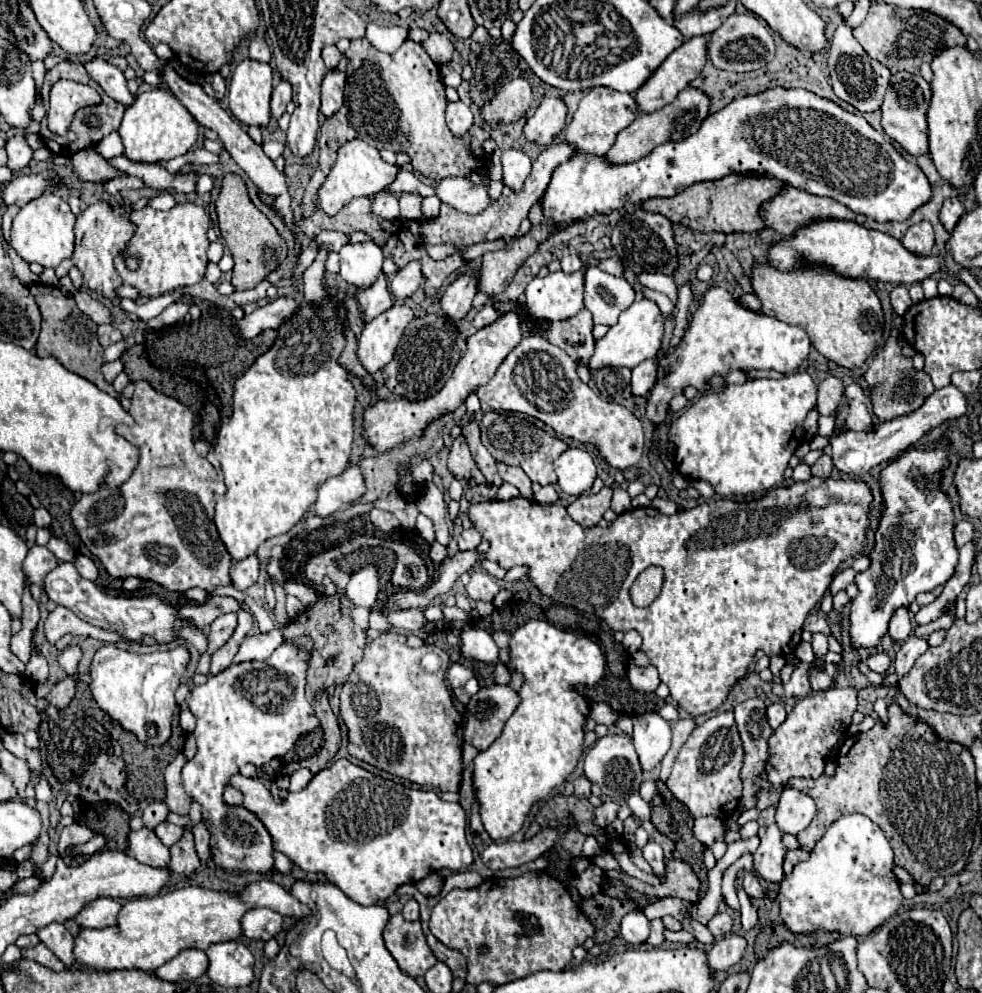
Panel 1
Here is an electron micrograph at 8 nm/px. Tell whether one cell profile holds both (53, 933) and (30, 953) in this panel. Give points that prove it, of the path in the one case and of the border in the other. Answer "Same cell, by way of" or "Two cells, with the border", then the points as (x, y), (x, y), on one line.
Two cells, with the border (41, 943), (45, 944), (52, 952), (54, 952), (54, 954), (68, 968)

